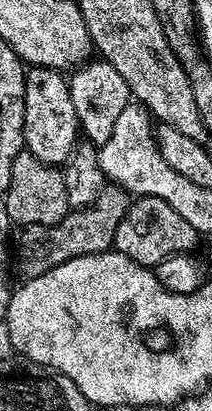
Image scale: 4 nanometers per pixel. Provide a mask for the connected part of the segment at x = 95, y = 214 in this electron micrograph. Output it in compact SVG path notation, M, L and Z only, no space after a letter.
M107 187L94 206L71 211L60 223L25 226L18 237L18 269L23 273L23 278L31 281L60 267L60 263L68 263L68 259L107 252L114 244L116 227L120 227L131 204L131 198L125 189Z

